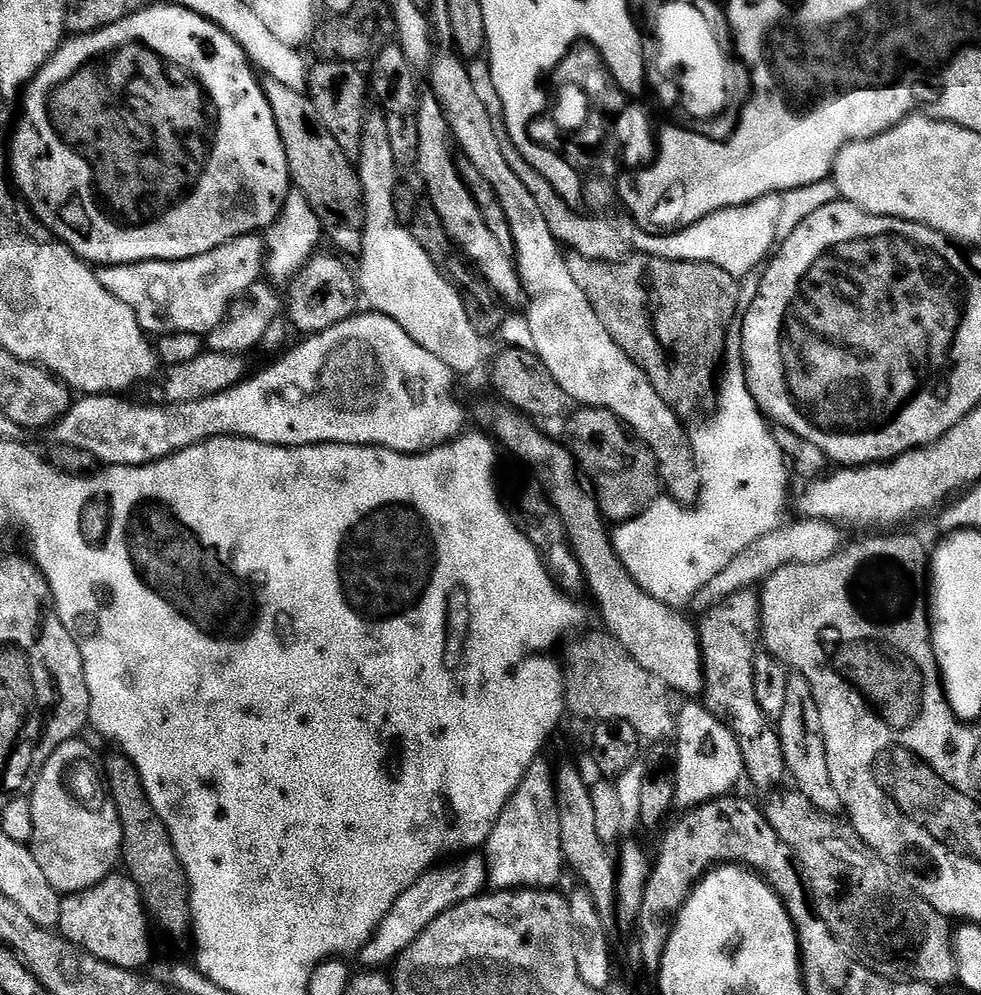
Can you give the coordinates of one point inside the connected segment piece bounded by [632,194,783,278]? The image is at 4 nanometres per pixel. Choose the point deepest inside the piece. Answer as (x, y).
(737, 240)

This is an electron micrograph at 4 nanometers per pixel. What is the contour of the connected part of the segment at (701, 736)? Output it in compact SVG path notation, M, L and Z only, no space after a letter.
M688 702L681 712L675 717L676 730L675 739L680 739L677 746L676 764L674 771L676 774L676 808L687 810L697 808L700 804L705 804L711 800L716 800L719 796L727 796L737 791L736 783L745 779L744 759L742 750L738 746L738 738L718 717L710 714L710 710L700 702Z

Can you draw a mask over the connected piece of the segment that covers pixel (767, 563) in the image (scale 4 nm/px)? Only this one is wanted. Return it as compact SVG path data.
M800 518L797 521L797 524L788 522L770 534L762 534L758 542L750 542L750 546L746 546L742 554L735 556L730 566L726 566L726 570L714 574L714 578L710 578L710 582L706 582L702 590L698 590L698 594L692 599L691 607L697 608L697 613L703 614L715 604L721 604L723 600L730 598L730 594L759 585L778 570L782 570L782 566L826 562L835 552L840 551L841 529L837 525L830 523L829 520Z

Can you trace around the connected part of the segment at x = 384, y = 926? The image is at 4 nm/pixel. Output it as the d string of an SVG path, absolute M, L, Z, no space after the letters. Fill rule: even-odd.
M478 852L471 853L464 859L466 860L458 863L457 866L443 865L429 869L420 876L418 882L414 882L413 886L402 894L402 897L398 898L398 901L394 902L390 913L386 914L371 936L370 942L358 954L358 960L361 960L363 967L380 968L384 966L382 964L393 963L406 947L417 940L419 934L422 934L434 918L440 917L447 909L463 901L472 900L485 891L488 884L487 859Z

